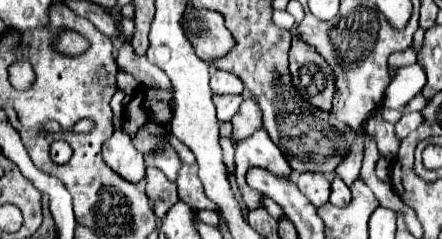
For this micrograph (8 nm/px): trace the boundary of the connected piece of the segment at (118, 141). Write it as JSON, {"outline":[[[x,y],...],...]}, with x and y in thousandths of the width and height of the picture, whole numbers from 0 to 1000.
{"outline":[[[260,544],[233,611],[233,669],[283,753],[310,770],[328,745],[324,644],[301,611],[296,577],[278,544]]]}

